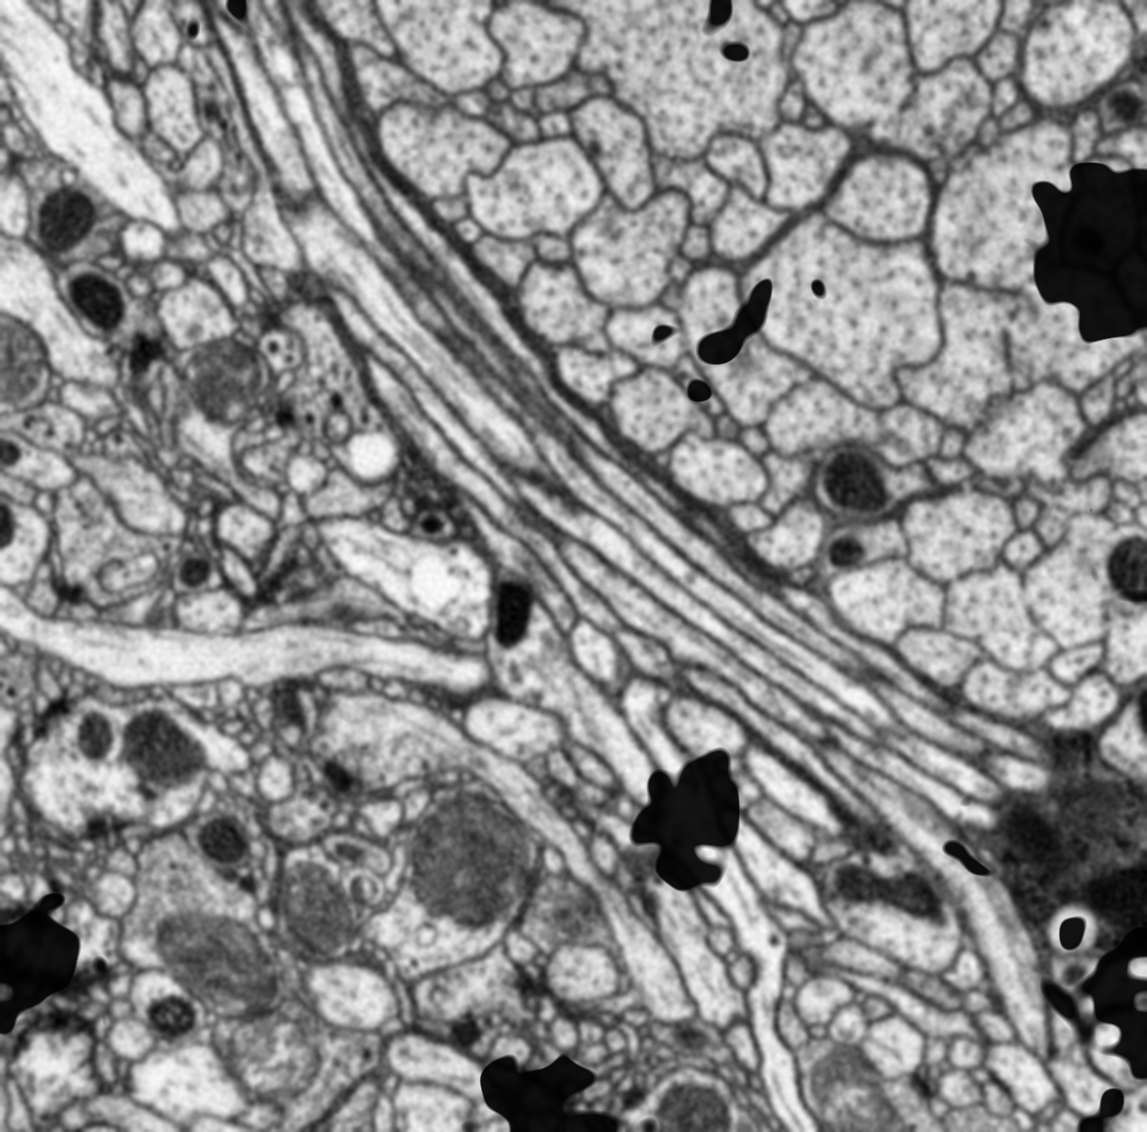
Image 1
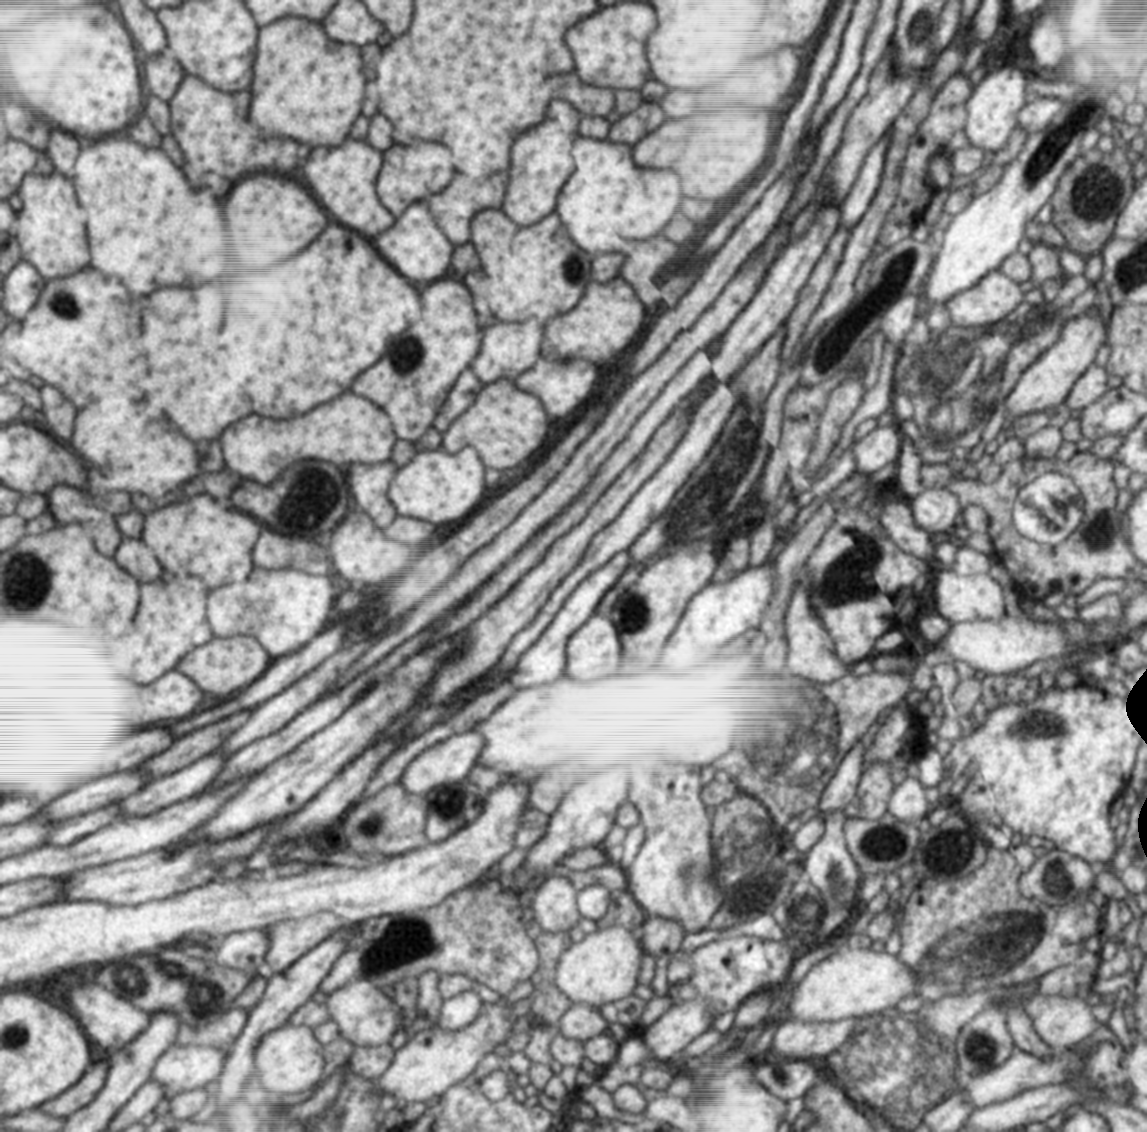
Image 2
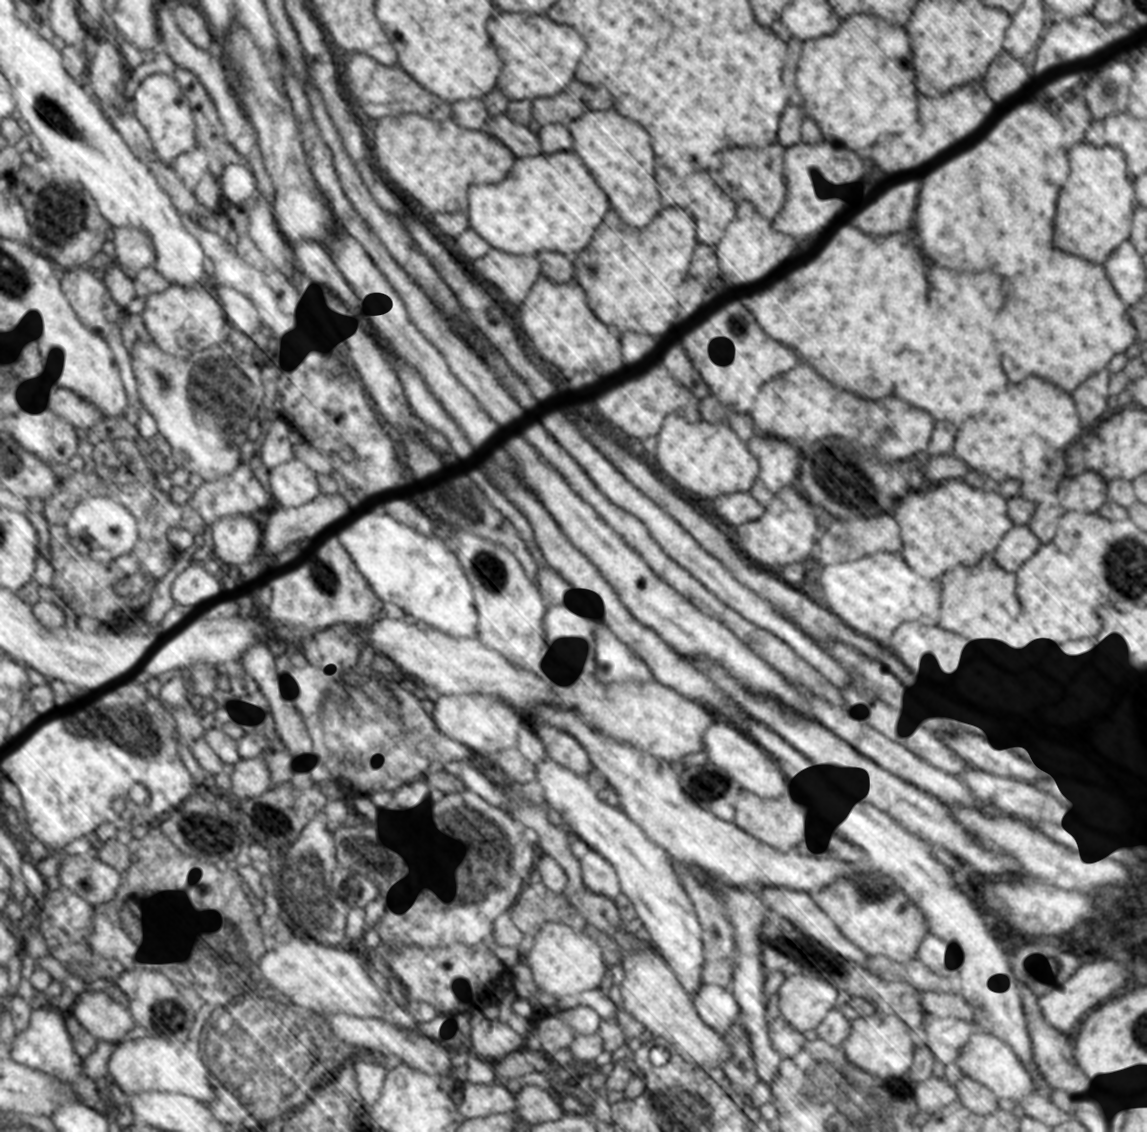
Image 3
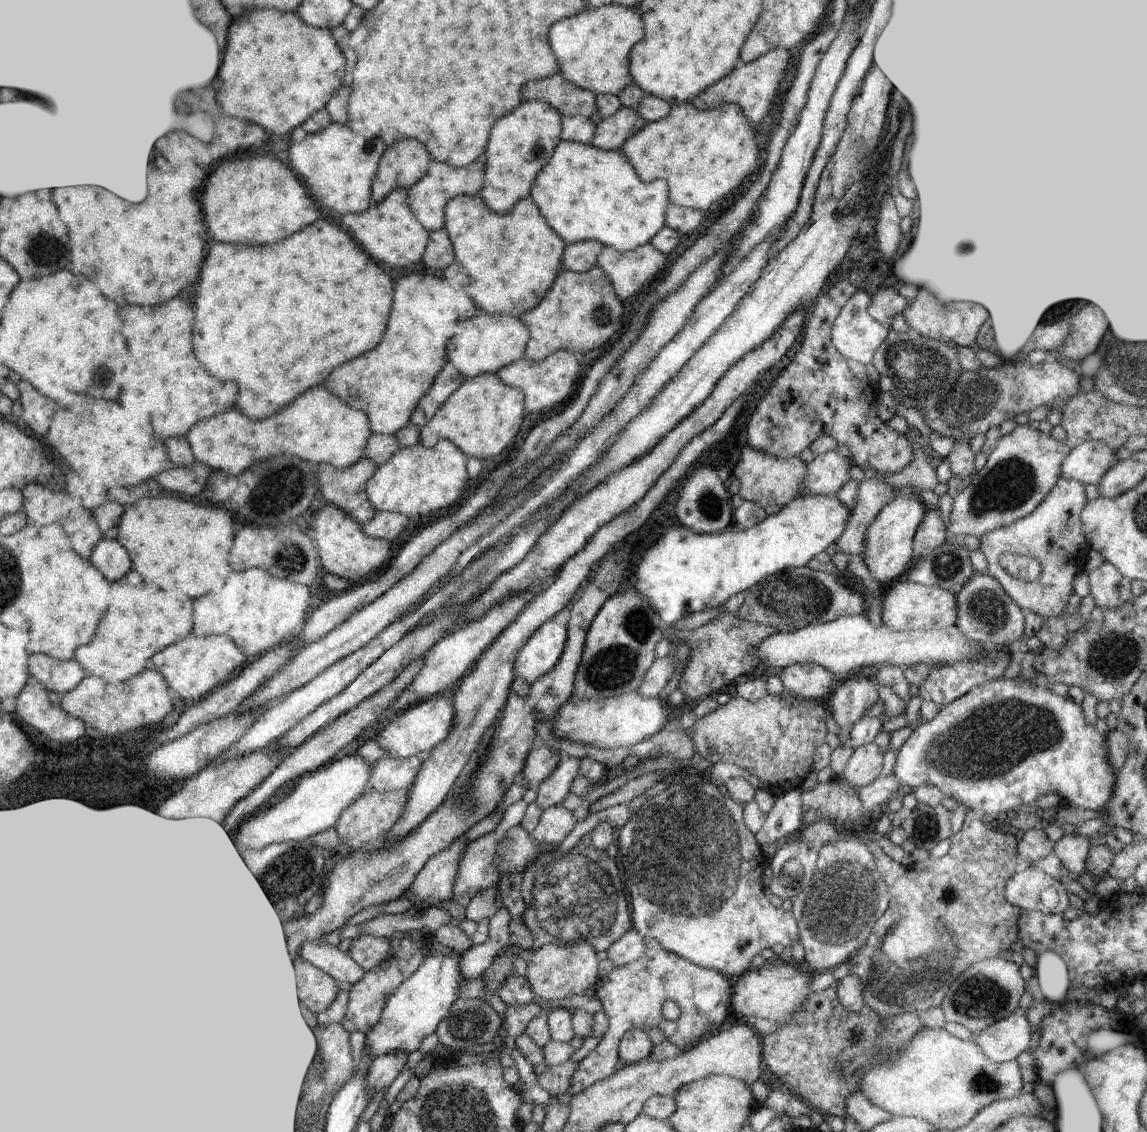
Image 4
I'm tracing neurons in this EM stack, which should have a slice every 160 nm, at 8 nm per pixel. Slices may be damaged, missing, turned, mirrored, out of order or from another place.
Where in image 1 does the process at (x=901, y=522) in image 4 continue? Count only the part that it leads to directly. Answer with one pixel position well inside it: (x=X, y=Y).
(x=249, y=534)

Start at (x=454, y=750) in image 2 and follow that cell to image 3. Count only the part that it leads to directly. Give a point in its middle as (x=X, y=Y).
(x=745, y=761)

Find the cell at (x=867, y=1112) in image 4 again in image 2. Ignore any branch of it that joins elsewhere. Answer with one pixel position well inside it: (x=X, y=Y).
(x=952, y=1115)

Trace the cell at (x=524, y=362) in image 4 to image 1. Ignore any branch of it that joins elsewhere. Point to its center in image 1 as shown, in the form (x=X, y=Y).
(x=585, y=375)

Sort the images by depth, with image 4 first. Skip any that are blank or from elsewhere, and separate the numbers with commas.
4, 1, 3, 2

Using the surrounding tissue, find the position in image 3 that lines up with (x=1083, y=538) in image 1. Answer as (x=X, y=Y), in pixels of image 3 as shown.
(x=1081, y=535)

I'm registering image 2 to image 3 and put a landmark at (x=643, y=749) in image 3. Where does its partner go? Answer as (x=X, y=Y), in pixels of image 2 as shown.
(x=506, y=763)

